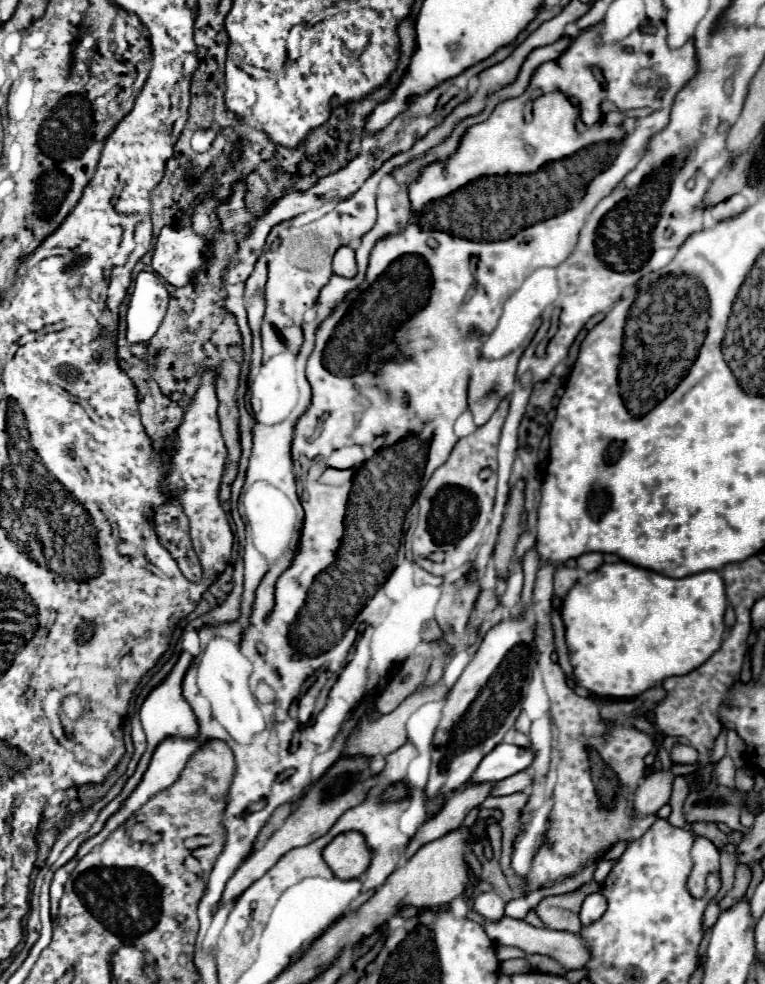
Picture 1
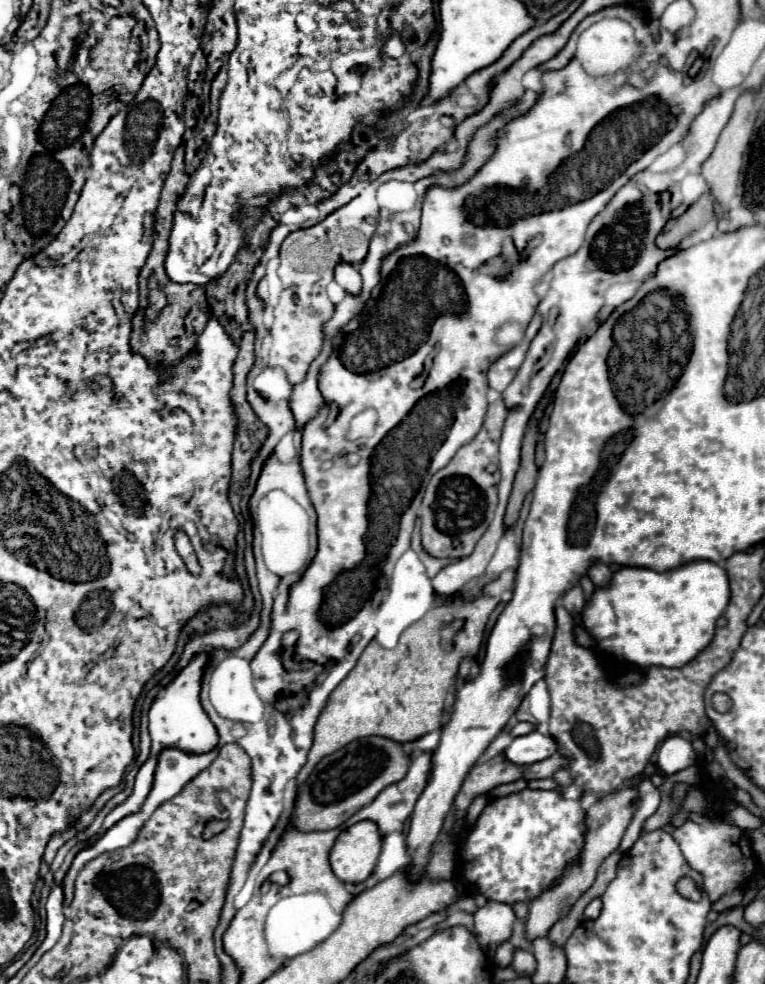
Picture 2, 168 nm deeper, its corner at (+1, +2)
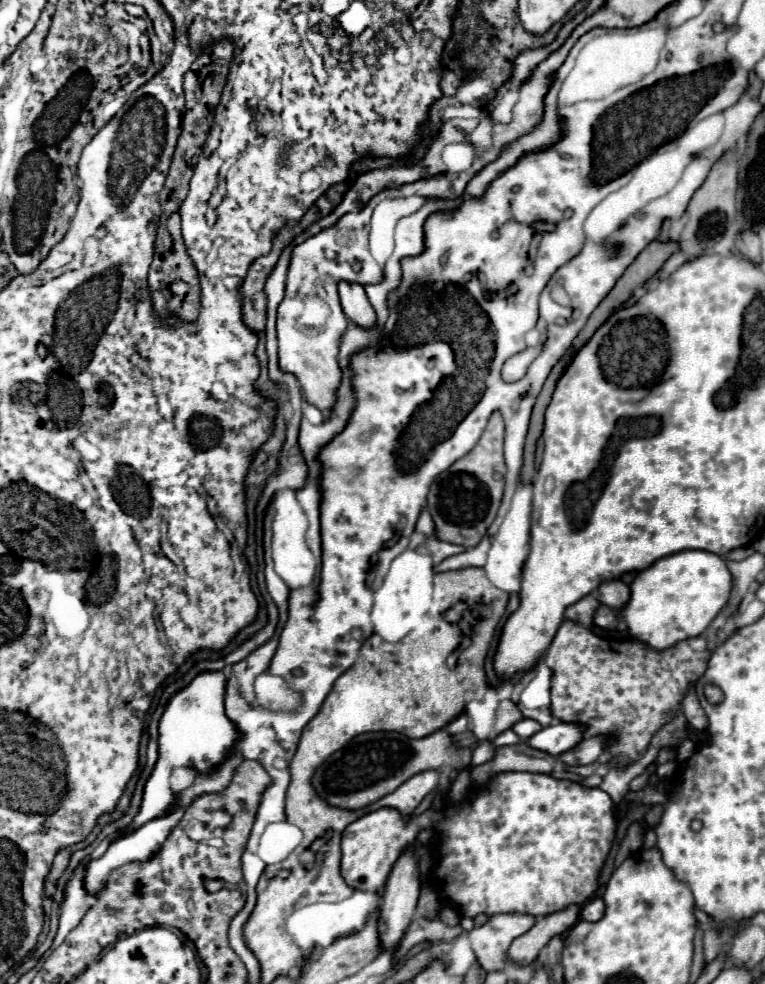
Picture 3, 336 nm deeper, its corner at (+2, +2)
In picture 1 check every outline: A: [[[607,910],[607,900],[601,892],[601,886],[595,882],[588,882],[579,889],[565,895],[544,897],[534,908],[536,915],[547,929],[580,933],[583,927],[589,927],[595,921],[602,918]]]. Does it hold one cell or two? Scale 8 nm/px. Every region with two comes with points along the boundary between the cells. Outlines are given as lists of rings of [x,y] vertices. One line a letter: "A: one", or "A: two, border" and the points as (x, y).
A: two, border (600, 890), (590, 892), (581, 902), (578, 916), (583, 926)

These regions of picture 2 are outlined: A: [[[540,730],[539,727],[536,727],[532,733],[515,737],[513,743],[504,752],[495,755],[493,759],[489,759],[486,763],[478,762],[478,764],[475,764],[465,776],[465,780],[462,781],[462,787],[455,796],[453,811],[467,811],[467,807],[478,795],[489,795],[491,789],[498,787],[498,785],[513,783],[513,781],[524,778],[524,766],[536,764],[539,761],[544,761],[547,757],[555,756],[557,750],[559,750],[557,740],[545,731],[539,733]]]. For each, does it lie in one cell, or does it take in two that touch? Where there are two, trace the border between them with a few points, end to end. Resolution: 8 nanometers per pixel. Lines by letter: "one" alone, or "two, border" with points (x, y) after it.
A: two, border (504, 752), (504, 756), (507, 759), (523, 766)

